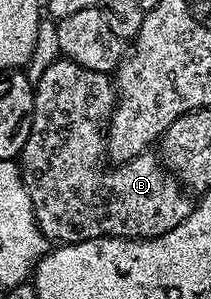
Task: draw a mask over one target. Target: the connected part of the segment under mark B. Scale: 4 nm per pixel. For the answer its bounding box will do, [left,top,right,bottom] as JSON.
[20,56,192,244]

